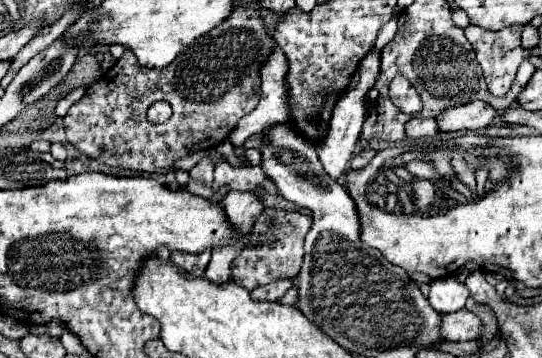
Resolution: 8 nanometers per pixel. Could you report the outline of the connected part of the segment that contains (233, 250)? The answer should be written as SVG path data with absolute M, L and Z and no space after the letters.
M227 245L227 247L215 247L213 257L205 269L205 279L209 279L215 285L223 285L231 281L231 261L241 253L243 245Z

